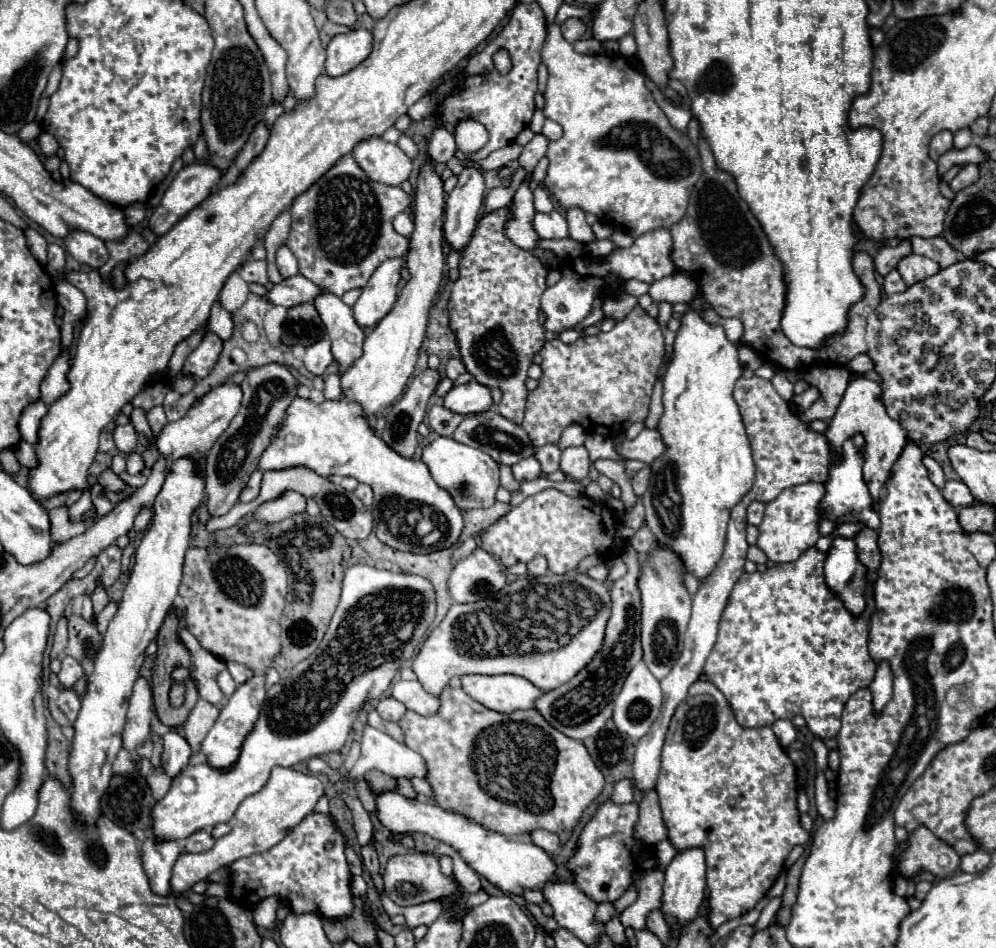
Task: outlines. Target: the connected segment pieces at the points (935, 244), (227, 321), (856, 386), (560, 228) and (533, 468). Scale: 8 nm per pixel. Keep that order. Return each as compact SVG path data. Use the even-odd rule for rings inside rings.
M936 236L936 238L912 238L912 250L916 254L932 258L934 262L940 262L942 268L952 266L958 260L956 250L942 236Z
M216 302L212 306L212 314L208 320L208 332L216 332L222 340L230 340L232 338L232 330L234 330L234 322L232 322L232 314L228 310L224 310L220 306L220 302Z
M852 372L848 388L842 396L842 402L840 402L834 418L828 422L828 430L826 430L830 450L832 450L832 446L840 446L840 442L852 438L852 434L856 434L856 432L862 432L864 438L868 438L868 450L864 450L864 480L868 482L870 494L872 494L872 498L876 498L876 502L880 500L880 490L882 490L884 482L888 480L888 474L890 474L894 462L898 460L898 456L904 448L904 442L906 442L906 430L886 414L886 408L884 408L880 396L882 396L882 386L878 382L862 378L860 374Z
M552 210L550 214L536 212L534 230L538 232L540 238L566 238L568 236L566 218L558 210Z
M532 456L532 458L524 458L524 462L518 462L516 466L512 466L512 474L518 482L526 482L526 480L536 480L538 476L542 476L542 468L540 468L540 462Z

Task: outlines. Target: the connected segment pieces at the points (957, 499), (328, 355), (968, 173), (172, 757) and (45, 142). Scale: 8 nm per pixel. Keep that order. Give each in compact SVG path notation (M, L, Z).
M950 480L946 482L944 490L942 490L942 496L954 506L954 508L960 508L960 506L970 506L974 502L974 496L972 492L968 490L968 486L960 480Z
M328 338L312 344L306 348L306 356L304 356L304 366L308 368L310 374L314 376L322 376L328 368L328 364L332 362L332 352L330 352L330 342Z
M968 164L968 166L964 166L964 168L956 174L956 178L950 182L950 188L952 188L954 192L962 190L964 186L968 186L968 182L974 182L974 180L976 180L976 174L980 174L976 164Z
M170 730L164 738L164 752L162 752L162 770L174 778L182 772L182 768L188 764L188 758L192 754L188 742L184 736L176 730Z
M42 132L38 136L38 144L40 144L40 150L42 150L42 154L46 158L50 158L50 156L54 156L58 152L58 142L56 142L56 138L52 138L52 134Z

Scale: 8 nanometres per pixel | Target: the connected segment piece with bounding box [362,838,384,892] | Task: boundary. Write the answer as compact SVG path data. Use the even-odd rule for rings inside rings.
M374 838L370 840L370 844L366 844L364 848L362 848L362 860L364 860L364 868L372 874L372 878L374 878L374 884L376 884L376 888L378 888L378 892L382 890L382 876L378 874L378 856L376 856L376 846L374 846Z

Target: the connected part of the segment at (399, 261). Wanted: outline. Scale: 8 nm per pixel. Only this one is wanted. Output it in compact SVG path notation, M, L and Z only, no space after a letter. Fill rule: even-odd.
M388 258L376 268L352 308L360 328L376 326L392 310L398 298L398 282L404 264L404 258Z

